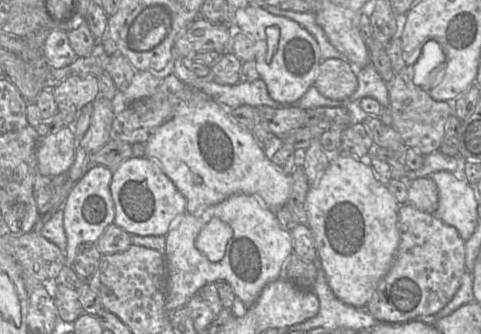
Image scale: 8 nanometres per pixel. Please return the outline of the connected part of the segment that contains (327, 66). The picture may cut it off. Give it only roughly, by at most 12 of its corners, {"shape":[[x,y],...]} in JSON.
{"shape":[[346,59],[324,60],[314,86],[326,98],[347,100],[358,87]]}

